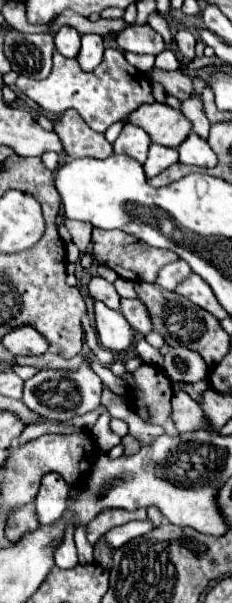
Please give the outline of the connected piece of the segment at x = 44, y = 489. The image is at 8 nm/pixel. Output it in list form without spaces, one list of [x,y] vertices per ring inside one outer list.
[[[48,473],[42,477],[40,491],[36,495],[36,513],[40,525],[52,525],[66,511],[70,485],[64,483],[62,475]]]

